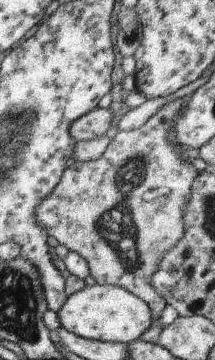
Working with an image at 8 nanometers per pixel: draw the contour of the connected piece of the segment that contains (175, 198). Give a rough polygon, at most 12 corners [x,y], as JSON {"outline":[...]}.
{"outline":[[185,105],[113,131],[33,210],[97,284],[167,304],[197,168],[167,141]]}

